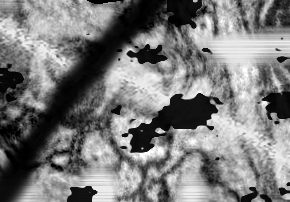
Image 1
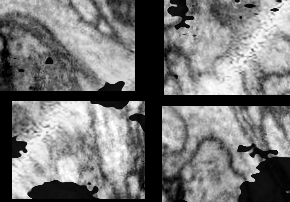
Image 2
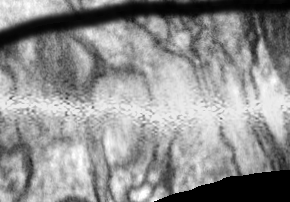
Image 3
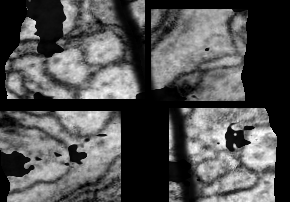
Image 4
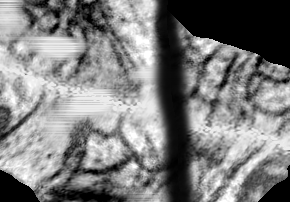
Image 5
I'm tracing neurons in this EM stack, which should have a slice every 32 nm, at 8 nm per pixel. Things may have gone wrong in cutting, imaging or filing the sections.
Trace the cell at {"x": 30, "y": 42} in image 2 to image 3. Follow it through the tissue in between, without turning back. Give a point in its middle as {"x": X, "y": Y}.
{"x": 53, "y": 59}

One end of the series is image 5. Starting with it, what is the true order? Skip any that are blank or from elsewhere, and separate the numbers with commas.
5, 4, 3, 2, 1

